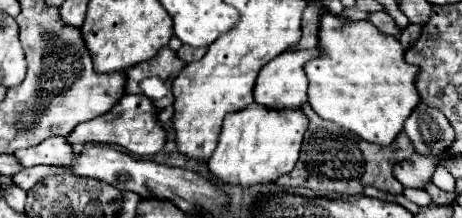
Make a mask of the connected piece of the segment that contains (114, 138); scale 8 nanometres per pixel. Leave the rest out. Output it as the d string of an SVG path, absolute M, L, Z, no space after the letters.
M126 94L118 106L114 106L110 112L82 122L76 126L76 130L68 136L70 144L78 142L94 142L94 144L114 144L124 150L128 150L134 156L150 156L158 154L166 144L166 130L158 120L158 108L154 102L144 94Z

